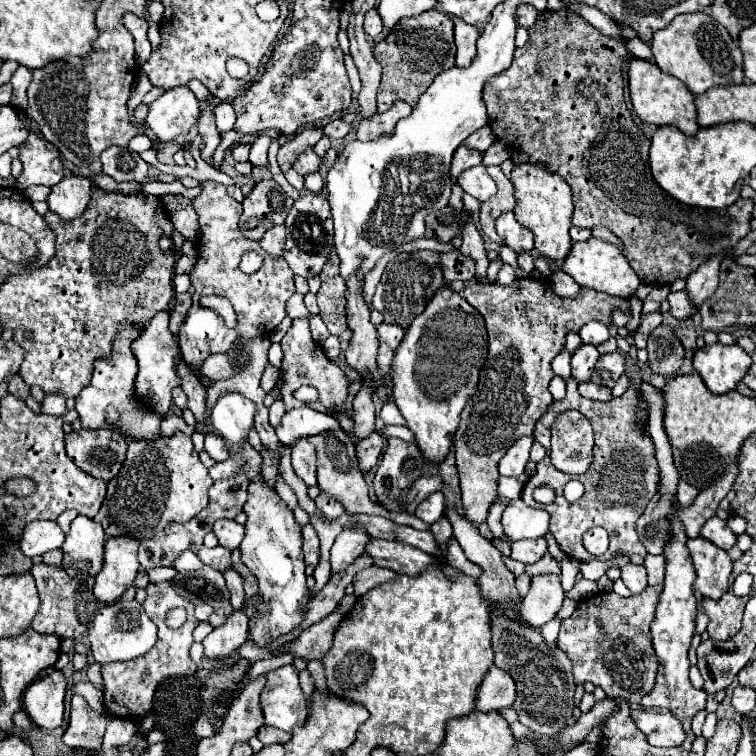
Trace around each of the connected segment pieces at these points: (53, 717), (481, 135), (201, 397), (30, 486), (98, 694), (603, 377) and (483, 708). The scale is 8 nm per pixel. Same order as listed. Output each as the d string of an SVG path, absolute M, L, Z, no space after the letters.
M54 671L34 681L24 693L24 711L30 719L44 729L56 729L64 719L66 677L62 671Z
M484 127L464 139L464 145L470 149L476 149L476 151L486 151L492 143L494 143L494 135L492 135L490 127Z
M180 361L178 365L180 377L182 377L182 389L188 395L188 409L194 413L198 425L208 425L208 415L206 415L206 385L200 383L200 379L196 375L192 375L192 371L188 369L188 365L184 361Z
M12 477L4 483L4 489L16 497L28 497L36 491L36 481L30 477Z
M74 683L74 693L82 695L92 709L96 709L96 711L104 709L104 705L102 705L102 691L98 691L92 683Z
M614 351L614 353L600 355L590 379L594 383L600 383L600 385L612 389L622 373L624 373L624 357L618 351Z
M492 665L488 669L488 675L484 677L476 697L478 697L476 711L480 711L480 713L500 711L504 707L512 707L512 703L516 701L516 685L506 671Z

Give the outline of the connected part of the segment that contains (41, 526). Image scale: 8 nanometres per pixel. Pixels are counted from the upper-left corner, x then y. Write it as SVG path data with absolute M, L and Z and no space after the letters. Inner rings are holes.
M36 521L24 529L24 535L20 539L20 551L28 557L36 557L54 549L62 549L64 541L66 535L56 521Z

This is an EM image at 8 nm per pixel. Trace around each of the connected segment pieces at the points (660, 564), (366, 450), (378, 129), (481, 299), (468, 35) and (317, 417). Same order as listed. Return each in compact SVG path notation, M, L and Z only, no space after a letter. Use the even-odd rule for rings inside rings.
M646 555L644 567L648 571L648 585L658 585L664 583L664 573L666 573L666 559L662 555Z
M370 433L356 445L360 467L364 467L364 471L370 471L374 465L378 465L382 451L384 451L384 437L380 433Z
M396 101L386 113L378 113L378 115L374 115L368 121L360 121L358 139L372 141L372 139L378 139L382 135L392 135L396 123L400 119L404 119L406 115L410 115L410 113L412 113L412 107L408 103Z
M534 277L528 279L516 279L512 285L502 287L498 283L468 283L464 289L464 299L476 307L488 329L488 359L480 371L480 383L476 395L468 401L468 405L462 411L460 427L454 435L454 451L456 451L456 467L460 475L460 489L462 489L462 507L464 517L474 523L476 527L486 521L490 507L494 499L498 497L498 461L504 457L508 447L520 437L520 435L532 435L536 419L546 411L546 407L552 403L552 395L548 391L548 385L554 377L552 373L552 359L558 355L558 351L564 347L564 337L568 331L578 331L588 321L602 321L610 325L612 321L612 309L620 307L622 311L628 311L626 299L616 299L606 293L598 293L592 289L584 289L574 299L560 299L548 285L548 281L538 281Z
M454 19L454 39L456 39L456 67L464 69L472 63L476 55L476 39L480 37L480 31L474 25L464 23L462 19Z
M308 405L288 411L282 417L282 423L276 427L276 435L284 445L290 445L302 437L326 433L326 431L342 431L342 427L332 415L318 413Z

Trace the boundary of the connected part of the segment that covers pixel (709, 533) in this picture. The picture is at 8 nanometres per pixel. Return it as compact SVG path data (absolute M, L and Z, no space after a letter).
M712 517L710 521L706 521L700 535L724 551L728 551L736 543L736 535L732 533L732 529L726 525L726 521L722 521L718 517Z

